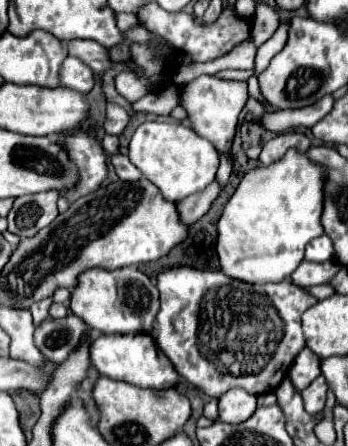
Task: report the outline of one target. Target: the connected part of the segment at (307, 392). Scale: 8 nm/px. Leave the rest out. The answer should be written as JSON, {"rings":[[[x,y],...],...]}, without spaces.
{"rings":[[[319,376],[315,378],[303,392],[303,404],[305,404],[305,410],[309,414],[319,414],[325,406],[325,400],[327,400],[327,384],[325,384],[325,378]]]}

